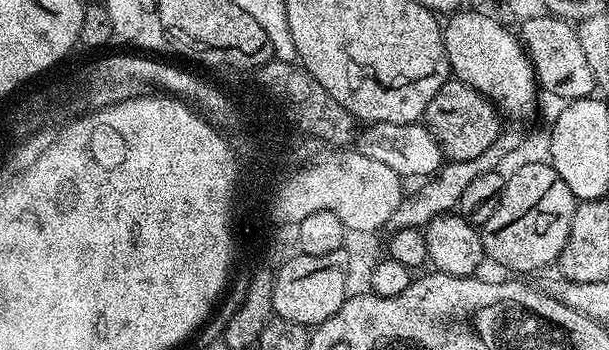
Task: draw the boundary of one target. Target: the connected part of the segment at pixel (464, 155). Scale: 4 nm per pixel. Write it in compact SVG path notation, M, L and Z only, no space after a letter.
M459 80L446 81L438 92L434 92L434 100L430 100L423 121L428 131L436 137L436 143L448 162L474 160L474 156L482 156L482 152L486 152L486 148L490 148L490 144L494 144L502 133L500 111L485 94L479 94Z

